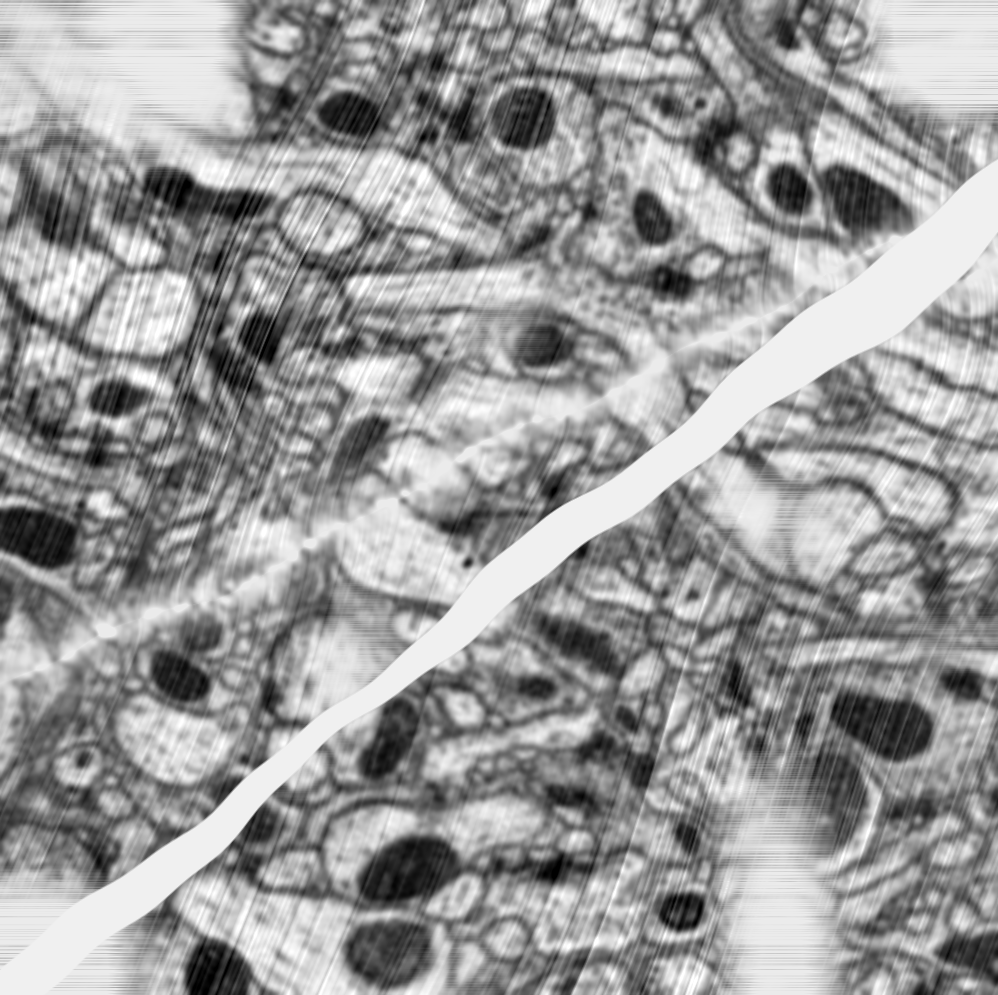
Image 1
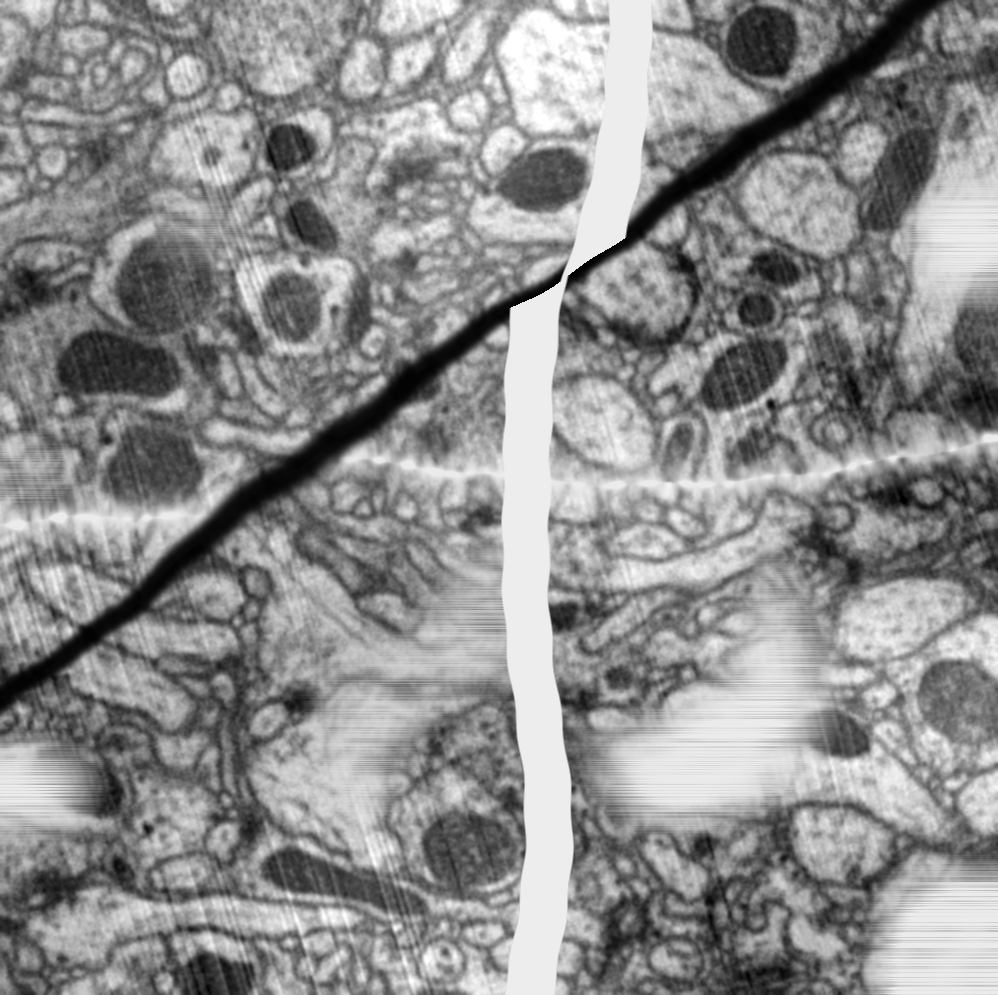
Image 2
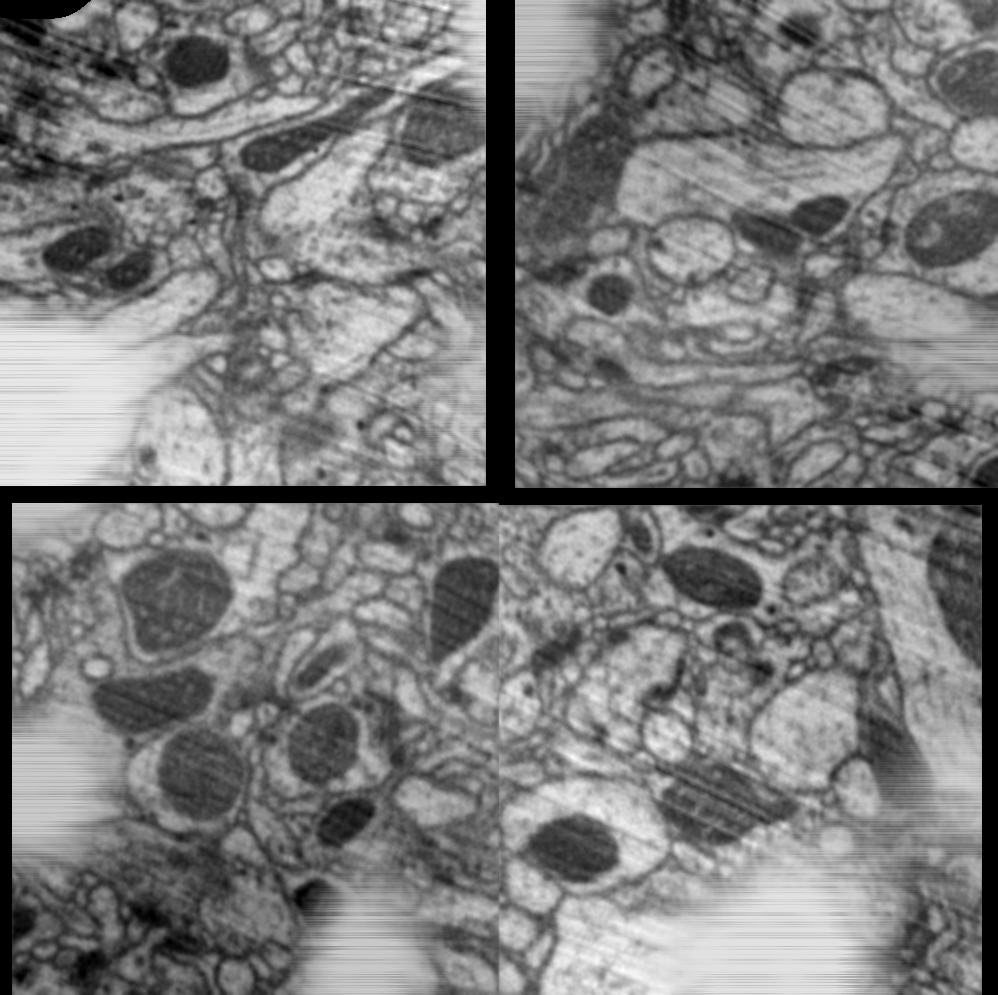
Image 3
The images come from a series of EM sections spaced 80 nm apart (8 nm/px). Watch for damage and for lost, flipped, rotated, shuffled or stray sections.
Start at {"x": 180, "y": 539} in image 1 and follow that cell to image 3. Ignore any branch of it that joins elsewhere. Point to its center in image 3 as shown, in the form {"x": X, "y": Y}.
{"x": 754, "y": 522}

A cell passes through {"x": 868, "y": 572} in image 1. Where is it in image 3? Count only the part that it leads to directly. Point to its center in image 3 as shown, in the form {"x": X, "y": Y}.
{"x": 128, "y": 522}

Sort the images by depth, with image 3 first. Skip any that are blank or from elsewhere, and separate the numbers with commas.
3, 2, 1

